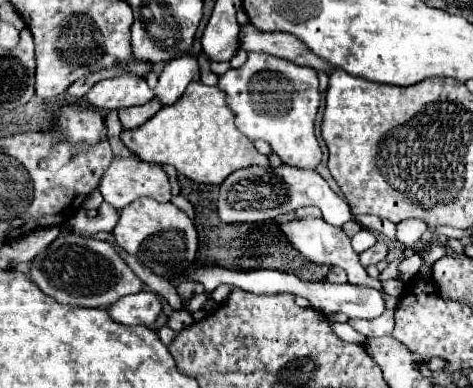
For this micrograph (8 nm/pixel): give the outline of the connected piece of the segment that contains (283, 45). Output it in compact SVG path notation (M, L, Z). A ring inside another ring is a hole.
M251 24L241 26L241 48L245 52L265 52L273 54L277 58L315 68L319 72L331 74L335 66L329 66L329 62L321 60L317 54L313 54L305 44L301 44L299 38L285 32L261 32L253 28Z

